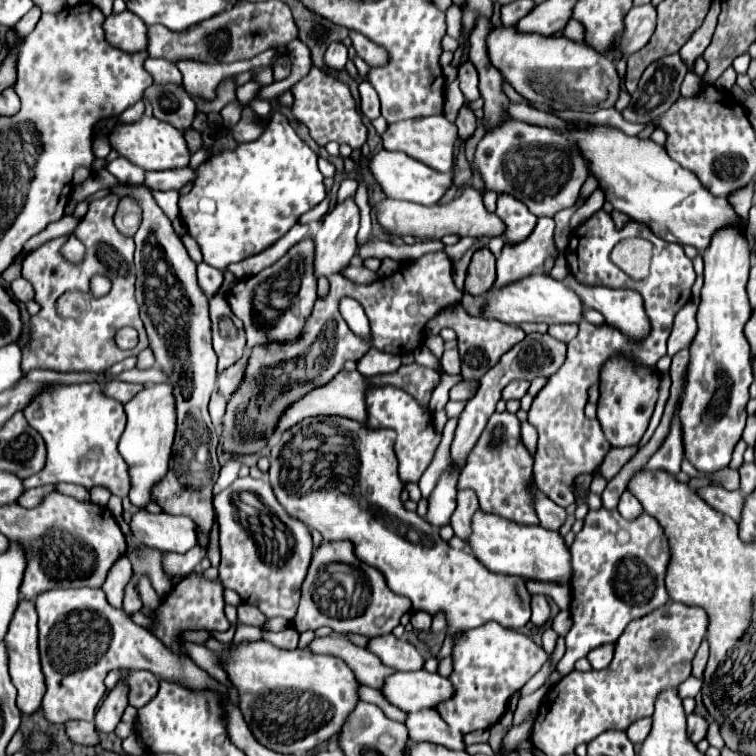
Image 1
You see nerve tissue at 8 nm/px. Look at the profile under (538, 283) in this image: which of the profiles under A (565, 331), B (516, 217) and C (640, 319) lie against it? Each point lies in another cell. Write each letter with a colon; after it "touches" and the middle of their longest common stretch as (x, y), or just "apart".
A: touches (564, 323)
B: apart
C: touches (576, 292)

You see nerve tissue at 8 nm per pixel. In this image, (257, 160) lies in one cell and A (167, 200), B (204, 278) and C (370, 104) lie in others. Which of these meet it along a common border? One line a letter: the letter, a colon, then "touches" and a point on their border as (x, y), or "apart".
A: touches (178, 206)
B: touches (213, 265)
C: apart

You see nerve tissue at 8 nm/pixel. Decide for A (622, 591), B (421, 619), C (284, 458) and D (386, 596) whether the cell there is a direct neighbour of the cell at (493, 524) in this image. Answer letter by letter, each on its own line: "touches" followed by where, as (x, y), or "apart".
A: touches (572, 567)
B: apart
C: touches (490, 569)
D: apart

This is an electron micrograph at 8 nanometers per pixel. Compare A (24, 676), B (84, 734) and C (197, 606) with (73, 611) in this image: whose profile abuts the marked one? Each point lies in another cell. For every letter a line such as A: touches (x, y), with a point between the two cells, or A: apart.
A: touches (38, 654)
B: touches (77, 719)
C: touches (165, 644)

